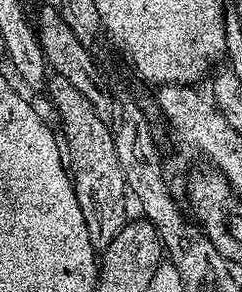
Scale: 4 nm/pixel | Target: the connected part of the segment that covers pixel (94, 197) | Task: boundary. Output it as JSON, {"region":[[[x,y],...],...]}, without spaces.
{"region":[[[51,73],[48,78],[49,90],[58,118],[62,121],[60,134],[64,139],[65,153],[68,155],[68,169],[70,177],[74,180],[76,200],[88,224],[88,236],[95,248],[105,248],[128,221],[126,173],[120,168],[120,160],[116,156],[111,123],[100,112],[96,112],[92,100],[83,96],[64,76]]]}

